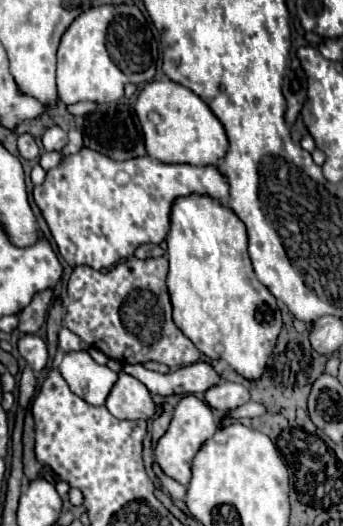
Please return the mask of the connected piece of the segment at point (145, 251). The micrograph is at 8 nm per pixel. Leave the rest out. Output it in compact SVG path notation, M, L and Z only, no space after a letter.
M143 244L143 246L139 246L135 250L135 258L139 258L139 260L153 258L153 256L163 256L163 254L165 254L165 250L161 246L157 246L157 244Z

